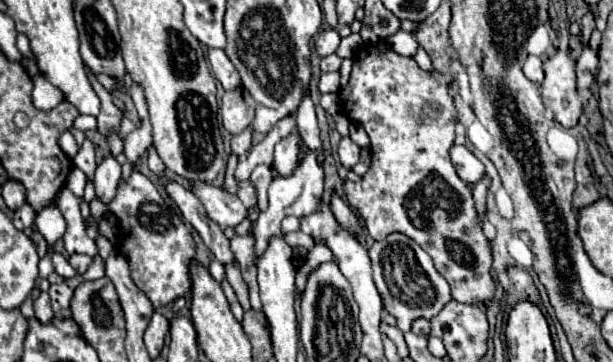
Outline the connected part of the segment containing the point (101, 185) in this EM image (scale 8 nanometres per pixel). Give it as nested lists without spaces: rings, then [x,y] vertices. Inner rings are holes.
[[[114,157],[104,159],[98,167],[96,167],[96,177],[94,177],[94,187],[96,187],[96,197],[100,197],[100,201],[104,201],[104,205],[108,205],[108,201],[112,201],[112,197],[116,195],[118,183],[120,183],[120,163]]]

